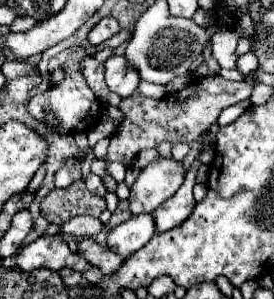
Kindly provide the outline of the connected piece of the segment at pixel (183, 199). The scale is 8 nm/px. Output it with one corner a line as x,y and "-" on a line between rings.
196,156
196,160
192,162
192,166
190,166
190,170
186,174
184,184
178,188
178,192
174,194
174,198
168,198
154,212
154,220
156,220
156,230
158,232
166,232
166,230
172,230
172,228
180,226
190,216
190,212
194,210
196,200
192,196
192,188
196,184
196,174
198,174
200,164
202,164
200,156

